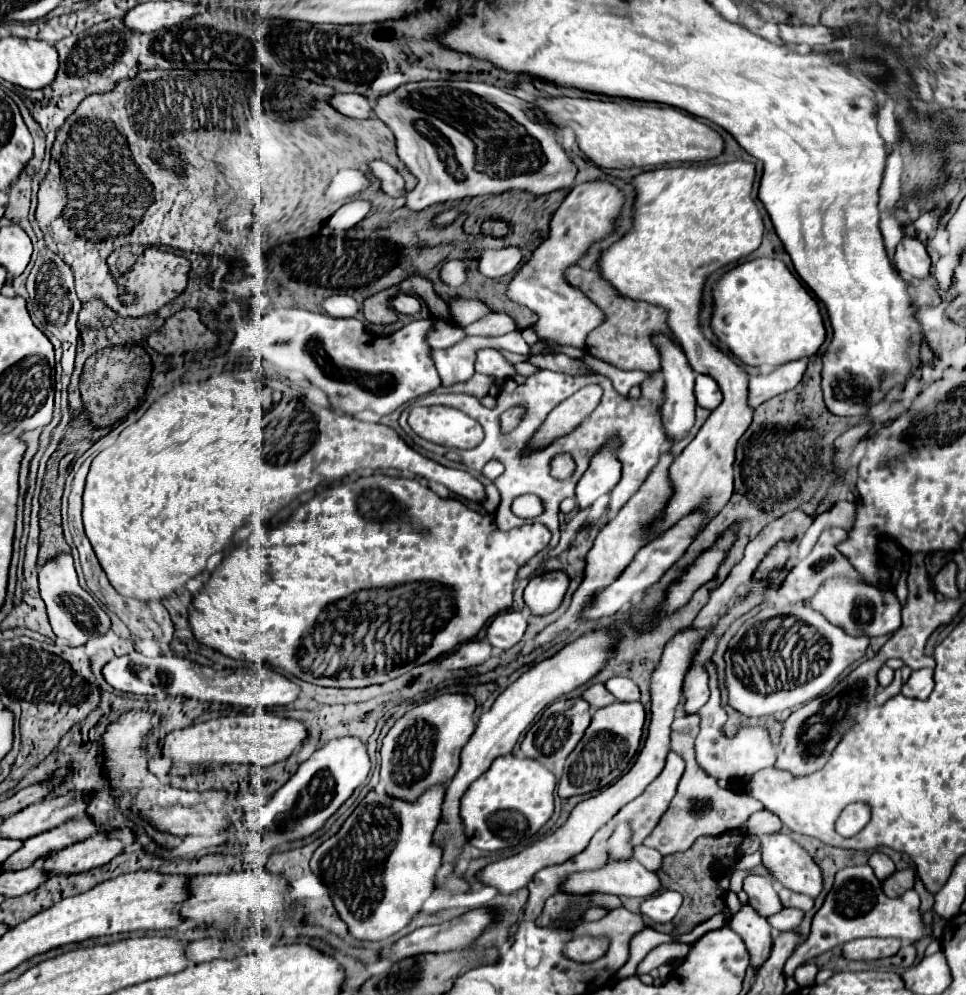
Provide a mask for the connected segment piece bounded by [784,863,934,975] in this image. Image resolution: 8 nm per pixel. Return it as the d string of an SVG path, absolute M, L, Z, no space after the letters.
M868 863L858 865L854 869L842 869L836 873L834 887L828 893L822 909L818 909L812 919L812 931L808 939L802 945L798 945L792 957L786 961L784 973L792 975L794 969L804 961L814 959L816 955L858 937L896 937L916 943L924 937L932 937L932 931L934 923L924 923L920 913L920 899L914 889L908 889L898 899L890 899L882 893L880 881Z

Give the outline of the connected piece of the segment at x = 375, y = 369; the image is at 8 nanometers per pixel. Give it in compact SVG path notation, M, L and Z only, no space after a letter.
M290 309L286 345L280 347L280 341L276 341L276 347L268 347L264 353L272 355L272 359L280 359L284 367L304 373L312 385L328 395L332 409L338 413L356 415L360 411L374 411L378 415L390 415L406 401L442 385L428 357L430 347L424 341L428 325L428 319L422 319L404 325L388 337L376 339L358 319L334 319L304 309Z

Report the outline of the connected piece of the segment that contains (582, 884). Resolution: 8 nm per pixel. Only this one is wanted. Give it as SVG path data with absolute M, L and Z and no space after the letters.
M632 857L630 861L612 861L608 867L592 873L574 873L562 887L564 893L578 895L588 891L606 891L626 897L650 897L660 889L660 879Z

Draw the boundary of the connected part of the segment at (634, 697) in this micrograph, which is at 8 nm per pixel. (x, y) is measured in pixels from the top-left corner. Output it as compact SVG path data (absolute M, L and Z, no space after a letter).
M612 677L604 683L604 687L618 699L618 701L638 701L640 691L636 689L636 683L628 677Z

